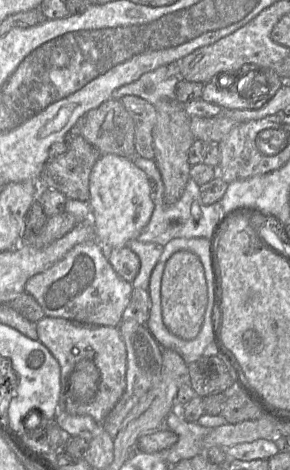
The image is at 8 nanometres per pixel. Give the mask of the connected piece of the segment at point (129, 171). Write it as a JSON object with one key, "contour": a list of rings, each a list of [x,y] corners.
{"contour":[[[102,154],[93,166],[89,192],[91,225],[95,239],[105,249],[126,247],[131,240],[137,239],[150,221],[155,208],[147,175],[132,159],[114,154]]]}

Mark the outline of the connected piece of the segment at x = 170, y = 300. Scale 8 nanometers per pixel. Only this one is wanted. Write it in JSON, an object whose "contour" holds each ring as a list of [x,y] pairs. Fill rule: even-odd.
{"contour":[[[179,251],[167,261],[161,279],[161,313],[166,328],[183,340],[199,334],[208,304],[208,285],[204,266],[190,251]]]}

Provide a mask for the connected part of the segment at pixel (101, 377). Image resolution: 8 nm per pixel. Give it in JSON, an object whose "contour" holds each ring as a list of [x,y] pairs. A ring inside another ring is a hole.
{"contour":[[[44,317],[36,323],[38,340],[48,348],[60,365],[60,395],[59,411],[70,415],[86,415],[92,417],[97,423],[103,422],[121,398],[126,387],[127,352],[125,343],[121,337],[118,327],[84,325],[64,318]]]}

